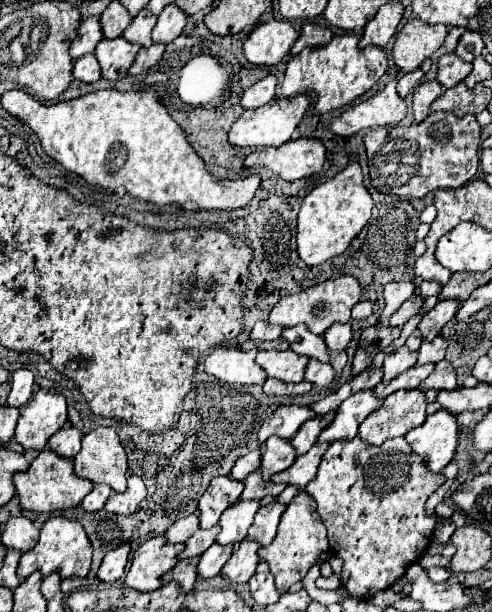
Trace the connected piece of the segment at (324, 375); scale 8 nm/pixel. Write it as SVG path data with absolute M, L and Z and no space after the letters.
M311 359L307 369L305 369L305 381L311 381L311 383L315 383L319 387L329 385L333 381L333 377L335 377L333 367L329 363L321 363L317 359Z

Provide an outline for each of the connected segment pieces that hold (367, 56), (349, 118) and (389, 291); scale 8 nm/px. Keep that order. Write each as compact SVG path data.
M337 35L319 49L303 49L303 53L295 55L287 63L285 79L281 85L283 95L293 97L301 93L311 93L315 95L315 111L327 113L345 107L363 93L367 93L375 85L375 81L387 71L387 55L381 47L375 45L359 49L359 39L361 37L357 35Z
M397 78L391 81L381 93L369 97L367 101L349 107L345 113L341 113L329 123L329 129L339 137L349 137L369 127L399 125L405 119L407 107L405 101L395 91L397 81Z
M387 283L385 285L385 309L383 309L383 315L379 319L379 325L389 325L389 317L401 307L401 303L411 297L413 293L417 291L417 285L415 283Z

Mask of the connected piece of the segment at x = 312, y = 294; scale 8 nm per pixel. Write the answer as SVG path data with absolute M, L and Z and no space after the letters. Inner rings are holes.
M343 275L337 279L329 279L325 283L319 283L315 287L309 287L301 293L287 295L283 297L269 315L269 321L273 325L283 325L283 327L293 327L299 323L305 323L313 333L323 335L325 329L329 329L333 323L347 323L351 319L351 309L359 303L361 299L361 285L355 277Z

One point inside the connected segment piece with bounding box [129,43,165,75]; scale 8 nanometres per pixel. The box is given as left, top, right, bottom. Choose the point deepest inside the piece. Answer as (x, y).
(148, 57)

